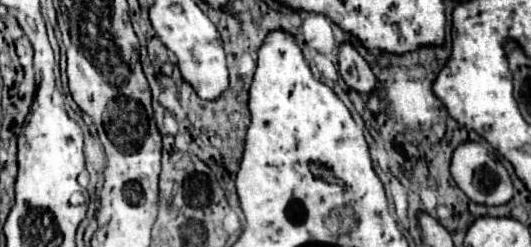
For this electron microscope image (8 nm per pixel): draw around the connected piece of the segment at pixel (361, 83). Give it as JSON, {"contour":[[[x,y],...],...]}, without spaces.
{"contour":[[[344,43],[338,53],[338,73],[346,81],[346,85],[360,95],[368,95],[376,87],[376,77],[368,63],[358,55],[358,51],[350,45]]]}

